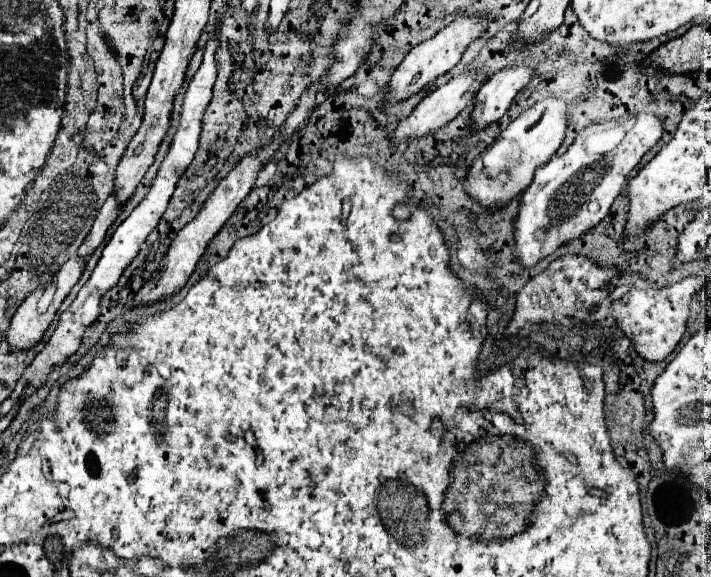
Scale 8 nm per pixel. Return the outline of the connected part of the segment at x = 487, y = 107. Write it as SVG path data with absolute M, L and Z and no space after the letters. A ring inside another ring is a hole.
M511 66L489 78L475 96L471 128L483 130L497 122L511 106L515 94L529 82L533 66Z

